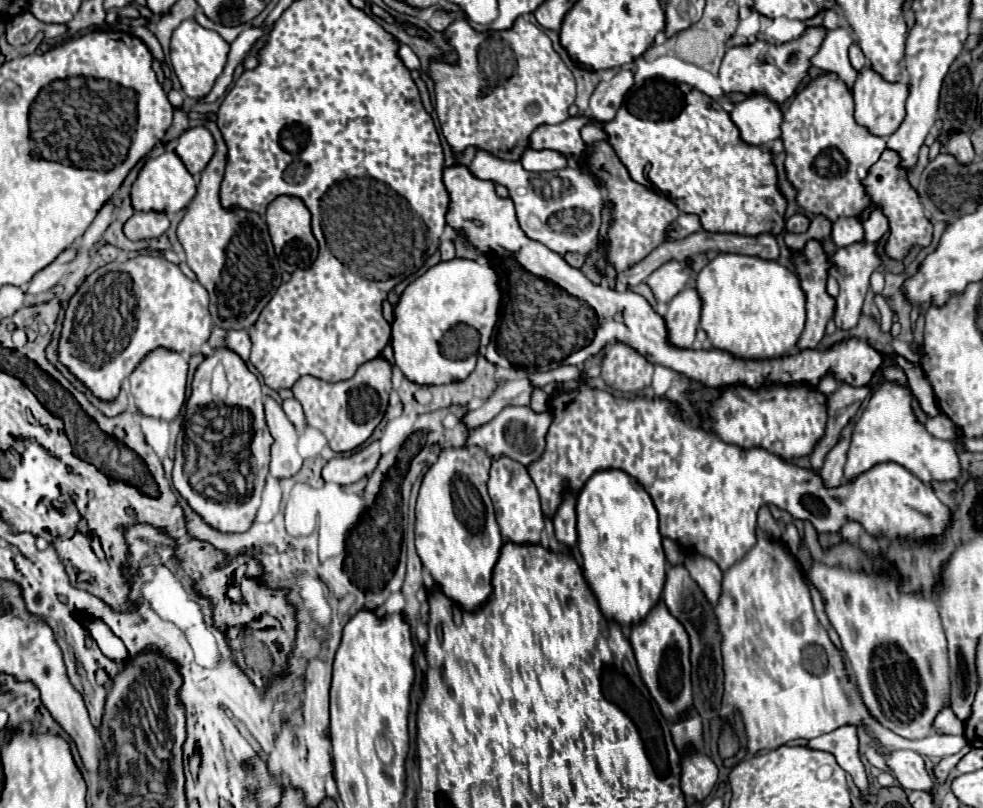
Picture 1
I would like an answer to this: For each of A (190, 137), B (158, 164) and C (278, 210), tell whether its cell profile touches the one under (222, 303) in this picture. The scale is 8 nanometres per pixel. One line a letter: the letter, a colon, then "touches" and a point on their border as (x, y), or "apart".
A: touches (215, 145)
B: touches (192, 198)
C: touches (272, 243)

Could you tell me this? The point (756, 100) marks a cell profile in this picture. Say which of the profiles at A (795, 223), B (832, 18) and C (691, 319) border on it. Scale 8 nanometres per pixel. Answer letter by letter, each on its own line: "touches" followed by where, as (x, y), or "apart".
A: apart
B: apart
C: apart

